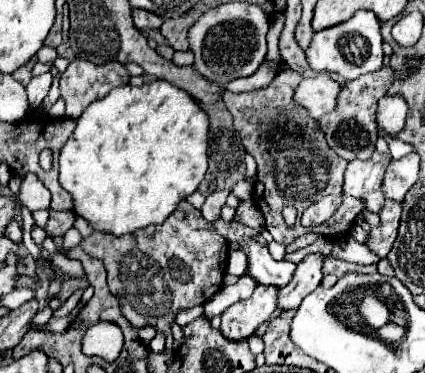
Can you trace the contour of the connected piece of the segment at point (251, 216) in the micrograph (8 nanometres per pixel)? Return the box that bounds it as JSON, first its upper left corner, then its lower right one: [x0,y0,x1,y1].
[233,200,266,232]

